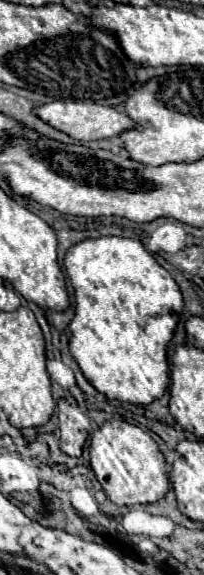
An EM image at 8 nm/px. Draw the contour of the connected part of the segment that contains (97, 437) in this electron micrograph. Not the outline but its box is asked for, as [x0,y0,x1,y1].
[89,417,169,505]

